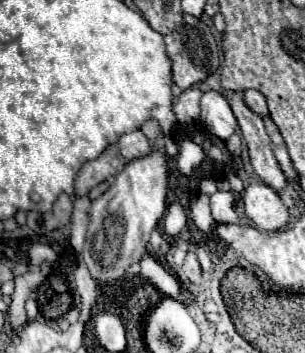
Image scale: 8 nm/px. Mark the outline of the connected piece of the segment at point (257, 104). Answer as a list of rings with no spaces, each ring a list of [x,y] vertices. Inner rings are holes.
[[[247,89],[247,91],[245,91],[245,103],[247,103],[253,111],[257,111],[261,117],[267,117],[267,115],[269,115],[269,111],[267,111],[267,101],[265,101],[265,97],[263,97],[259,91]]]

